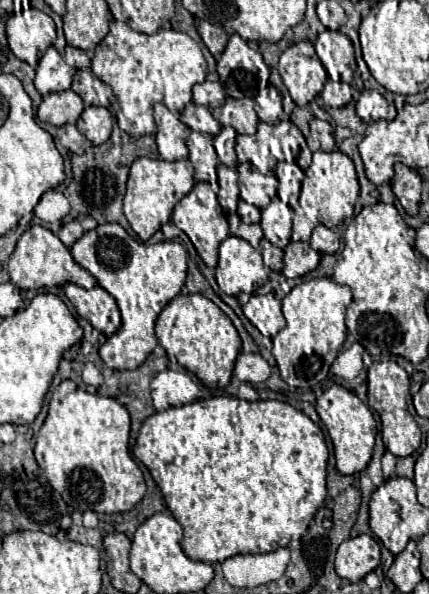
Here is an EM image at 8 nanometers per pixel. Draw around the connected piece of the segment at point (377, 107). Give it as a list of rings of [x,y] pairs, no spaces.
[[[364,90],[358,104],[356,104],[358,116],[366,122],[372,124],[376,120],[394,120],[397,115],[396,108],[393,103],[386,102],[384,96],[380,96],[374,90]]]

